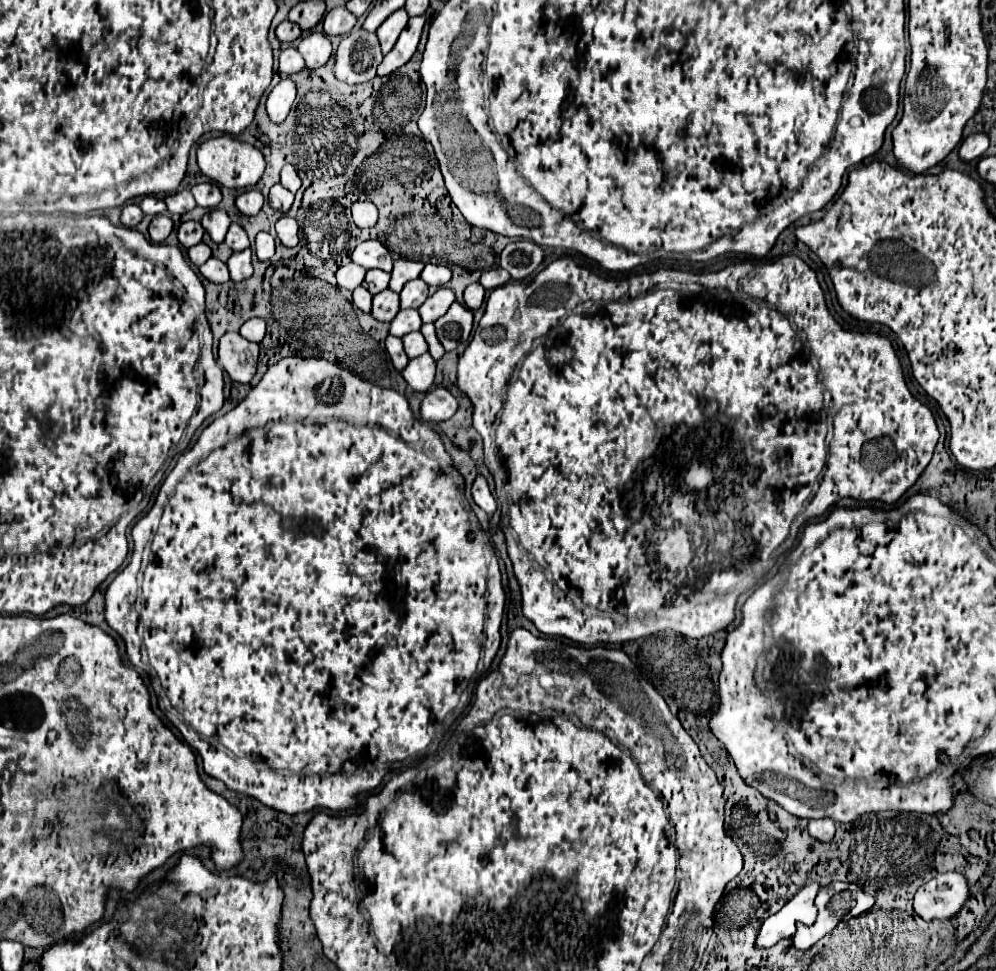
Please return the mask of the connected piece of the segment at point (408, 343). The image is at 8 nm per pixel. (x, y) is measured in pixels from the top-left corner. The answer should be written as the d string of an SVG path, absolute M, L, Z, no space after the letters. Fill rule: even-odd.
M409 333L409 335L401 337L401 341L403 341L405 353L407 353L409 359L419 357L419 355L423 355L427 351L427 343L425 343L425 339L423 339L421 333Z

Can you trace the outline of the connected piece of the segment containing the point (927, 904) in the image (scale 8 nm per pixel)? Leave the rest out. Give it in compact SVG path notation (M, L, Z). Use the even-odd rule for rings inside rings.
M939 873L917 889L913 909L925 921L947 919L963 907L967 895L967 881L961 873Z

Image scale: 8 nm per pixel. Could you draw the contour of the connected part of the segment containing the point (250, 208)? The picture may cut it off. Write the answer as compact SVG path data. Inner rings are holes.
M249 189L235 199L235 205L243 215L257 215L263 207L263 195L257 189Z

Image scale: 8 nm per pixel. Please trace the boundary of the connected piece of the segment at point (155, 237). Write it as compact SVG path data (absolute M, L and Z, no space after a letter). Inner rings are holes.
M157 215L157 217L153 217L153 221L151 221L151 225L149 225L149 235L151 235L151 241L153 241L153 243L163 243L163 241L169 237L171 231L173 231L173 221L171 221L171 217L167 217L167 215Z

